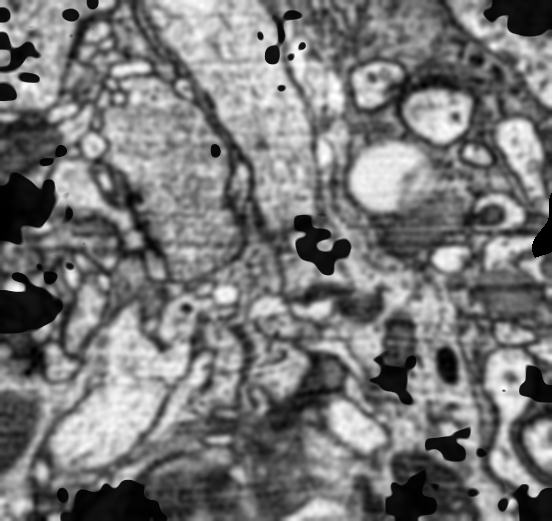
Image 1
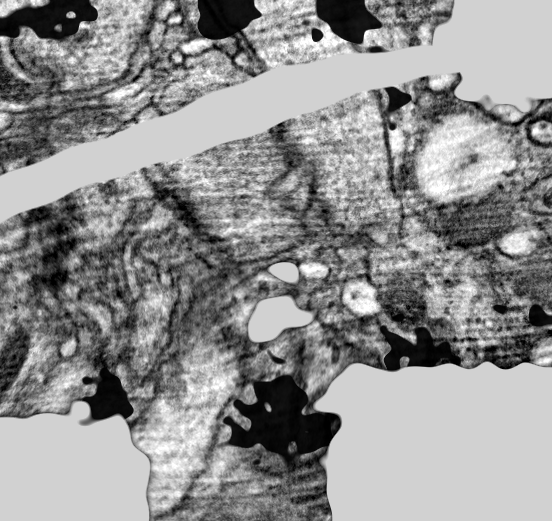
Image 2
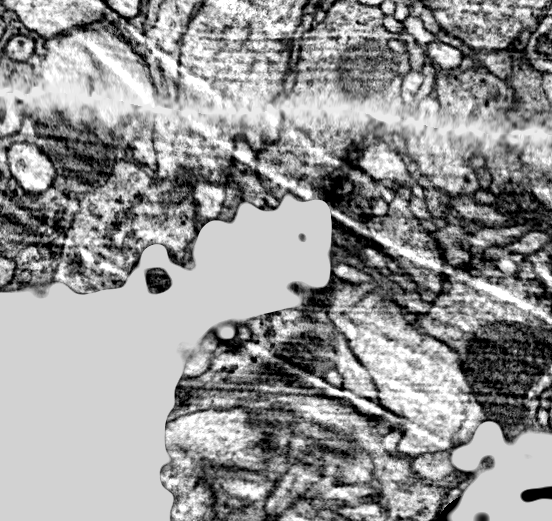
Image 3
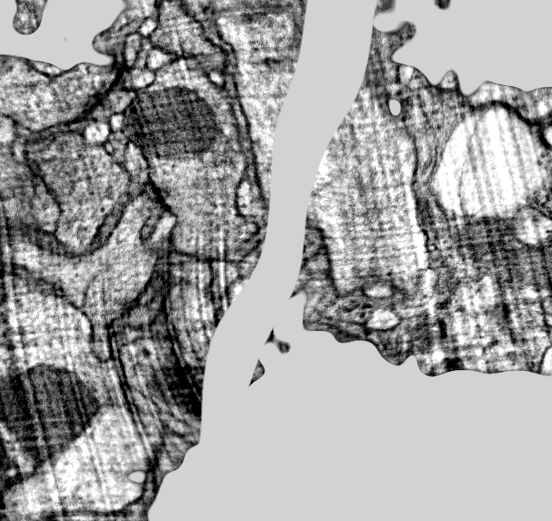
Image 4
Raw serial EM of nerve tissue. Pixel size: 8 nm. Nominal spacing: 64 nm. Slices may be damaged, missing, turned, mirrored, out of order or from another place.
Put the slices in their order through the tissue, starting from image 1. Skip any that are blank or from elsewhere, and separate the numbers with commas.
1, 2, 3, 4

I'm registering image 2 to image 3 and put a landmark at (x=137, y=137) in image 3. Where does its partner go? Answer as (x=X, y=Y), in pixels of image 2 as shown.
(x=416, y=213)

